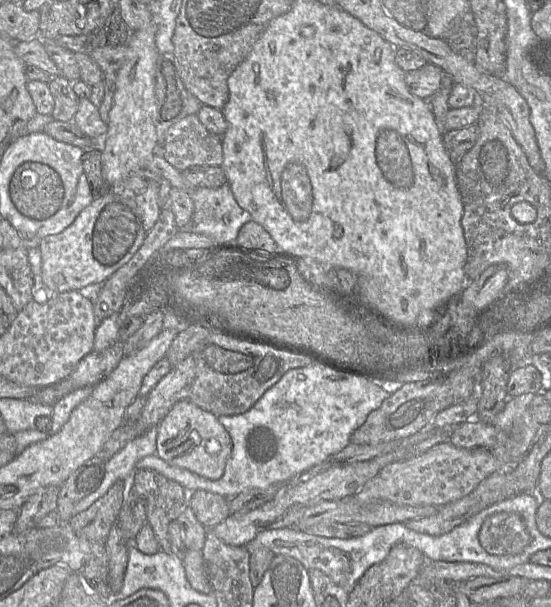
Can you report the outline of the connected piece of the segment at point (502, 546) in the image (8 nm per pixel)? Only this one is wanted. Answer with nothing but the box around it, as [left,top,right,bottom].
[478,512,530,555]

